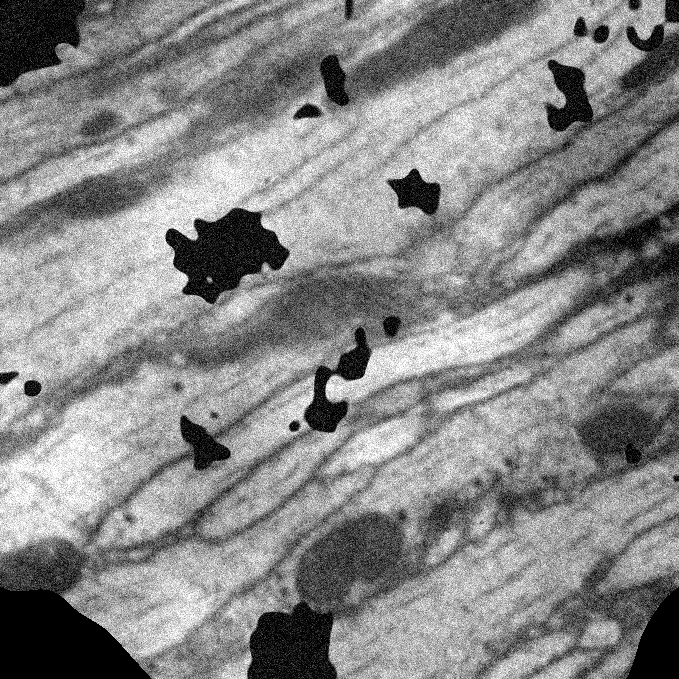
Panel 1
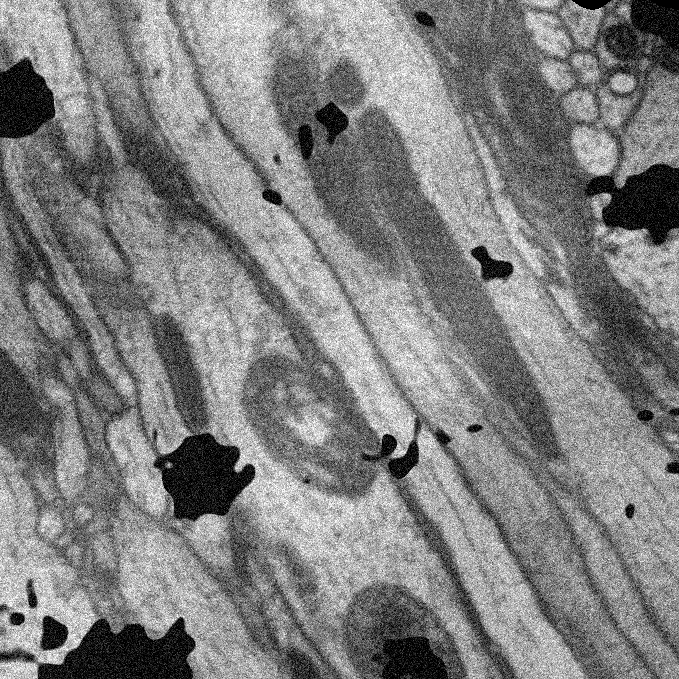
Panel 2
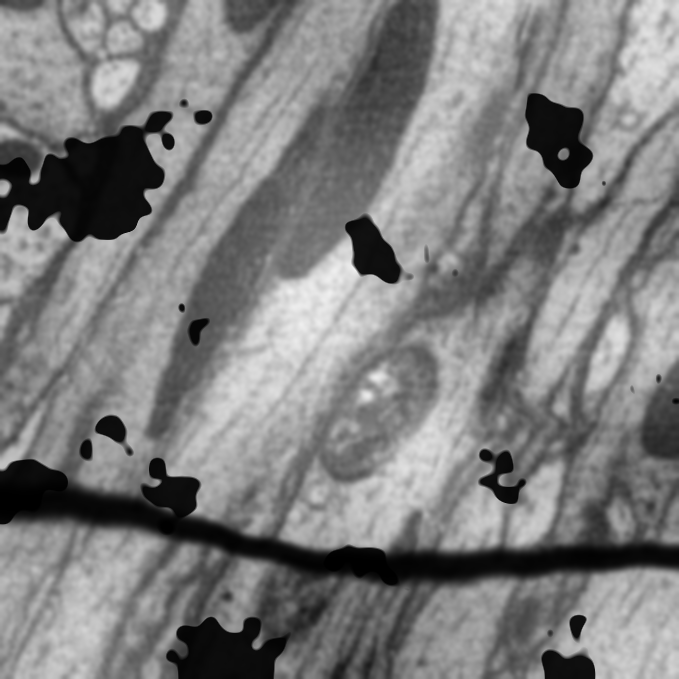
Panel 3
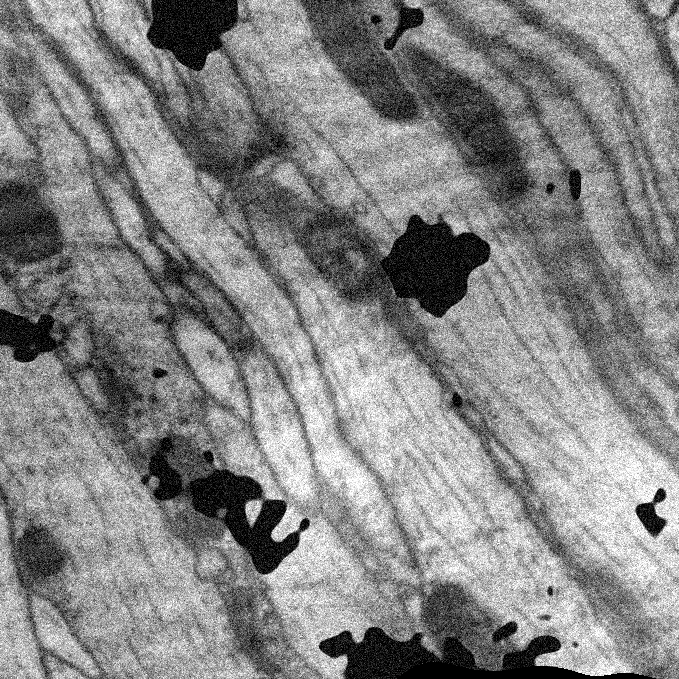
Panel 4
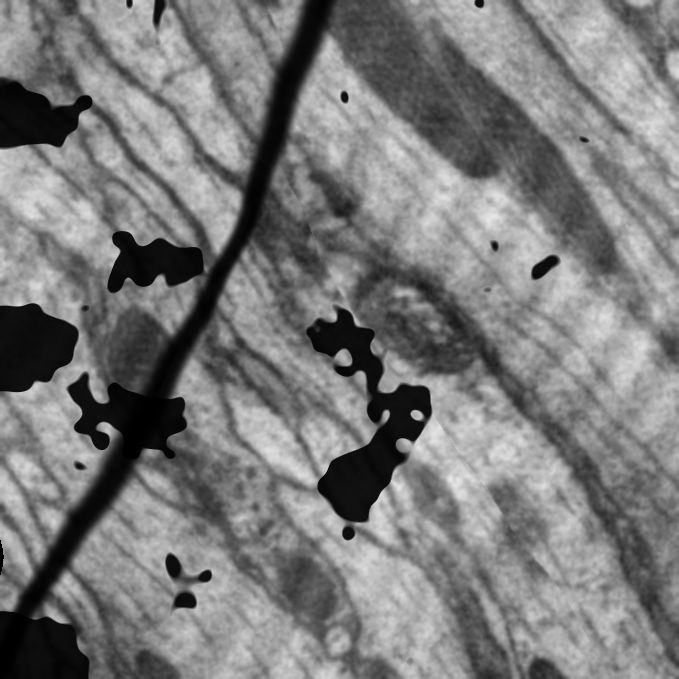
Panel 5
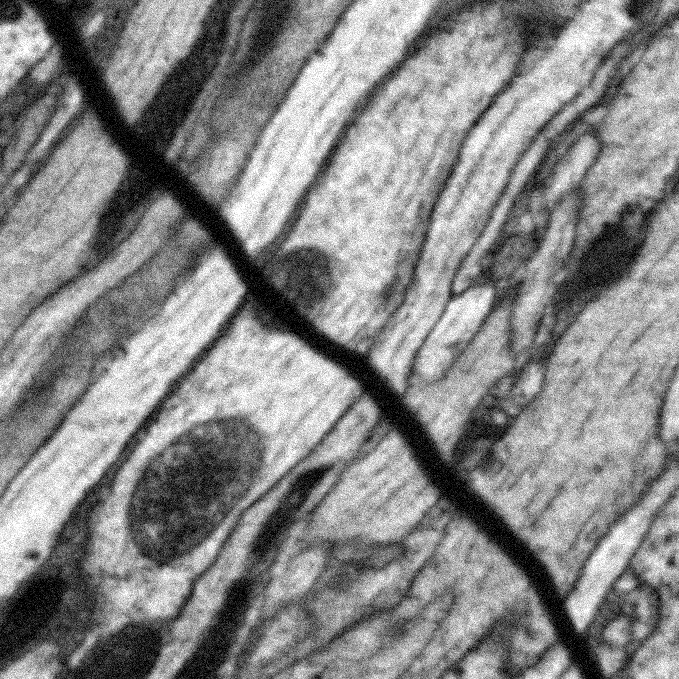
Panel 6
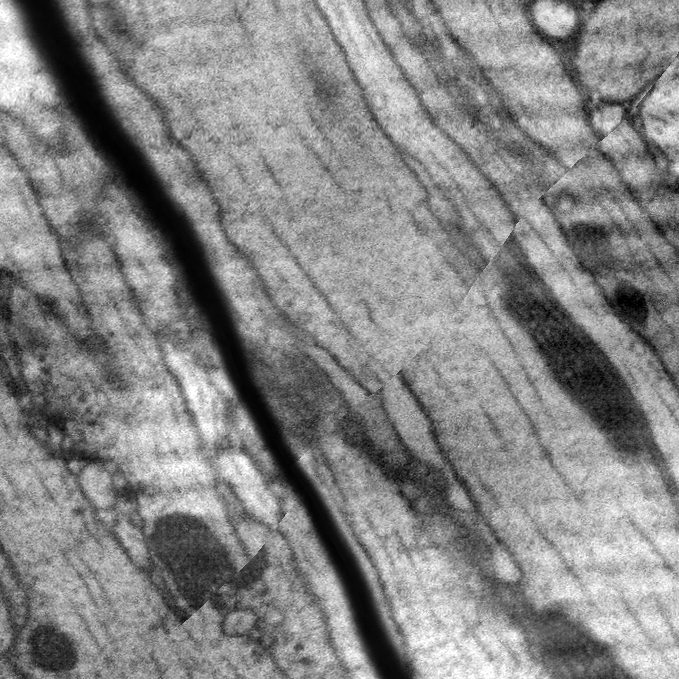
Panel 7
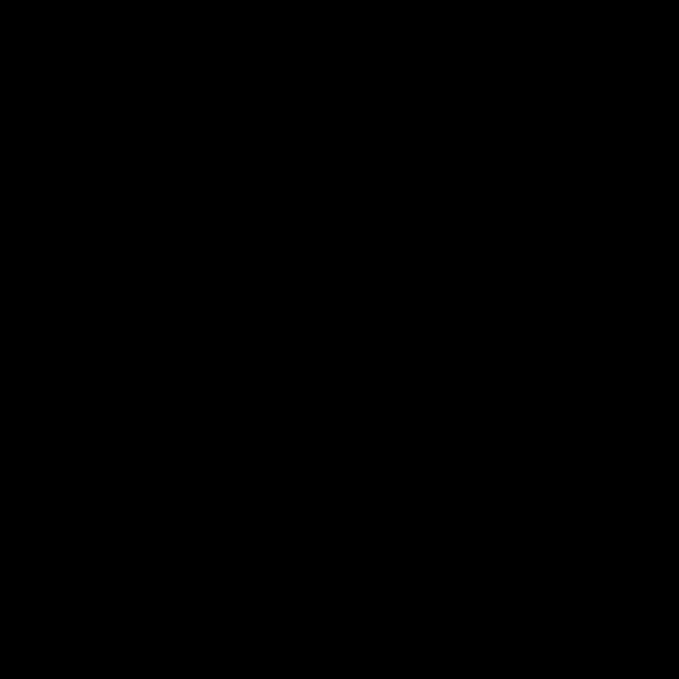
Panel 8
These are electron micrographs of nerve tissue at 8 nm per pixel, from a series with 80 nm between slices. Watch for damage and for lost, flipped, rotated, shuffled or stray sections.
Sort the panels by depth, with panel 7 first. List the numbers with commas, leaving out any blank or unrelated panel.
7, 1, 4, 5, 3, 2, 6

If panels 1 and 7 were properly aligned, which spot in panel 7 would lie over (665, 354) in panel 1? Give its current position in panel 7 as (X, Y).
(45, 229)

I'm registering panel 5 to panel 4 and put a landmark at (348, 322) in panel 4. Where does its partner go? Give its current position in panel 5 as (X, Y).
(419, 380)

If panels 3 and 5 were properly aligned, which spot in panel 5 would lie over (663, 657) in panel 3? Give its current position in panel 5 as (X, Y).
(170, 630)

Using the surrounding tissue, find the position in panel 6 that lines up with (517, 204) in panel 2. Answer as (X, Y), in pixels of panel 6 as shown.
(95, 49)

